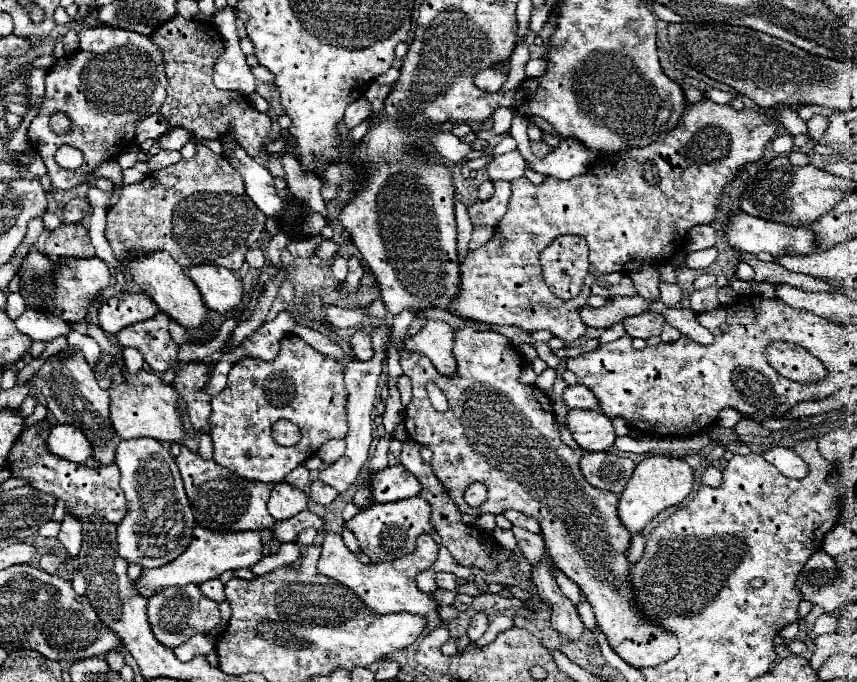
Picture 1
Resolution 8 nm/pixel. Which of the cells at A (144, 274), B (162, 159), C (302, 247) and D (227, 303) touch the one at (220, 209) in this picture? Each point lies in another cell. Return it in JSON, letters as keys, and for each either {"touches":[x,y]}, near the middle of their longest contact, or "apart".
{"A":{"touches":[155,252]},"B":{"touches":[166,166]},"C":"apart","D":{"touches":[210,264]}}

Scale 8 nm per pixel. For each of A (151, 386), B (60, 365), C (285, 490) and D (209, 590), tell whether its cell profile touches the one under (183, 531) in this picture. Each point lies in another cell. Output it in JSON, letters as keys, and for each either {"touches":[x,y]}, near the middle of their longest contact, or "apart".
{"A":{"touches":[146,436]},"B":{"touches":[115,451]},"C":"apart","D":"apart"}

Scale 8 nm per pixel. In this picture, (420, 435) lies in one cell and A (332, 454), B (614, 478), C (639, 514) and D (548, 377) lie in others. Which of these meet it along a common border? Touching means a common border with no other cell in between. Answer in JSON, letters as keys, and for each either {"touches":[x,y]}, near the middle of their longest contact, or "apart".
{"A":"apart","B":{"touches":[589,481]},"C":{"touches":[621,519]},"D":{"touches":[541,390]}}

